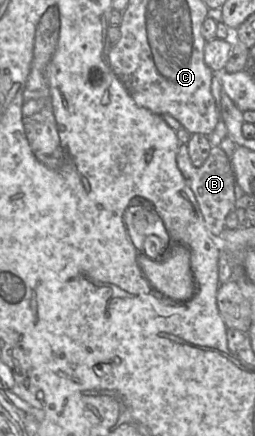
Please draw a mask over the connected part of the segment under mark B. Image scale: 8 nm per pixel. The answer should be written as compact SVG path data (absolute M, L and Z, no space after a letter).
M180 144L176 160L186 183L195 195L207 229L213 236L218 237L226 228L225 220L228 213L237 209L235 174L230 159L219 146L212 147L206 161L200 167L196 167L191 162L187 144Z

